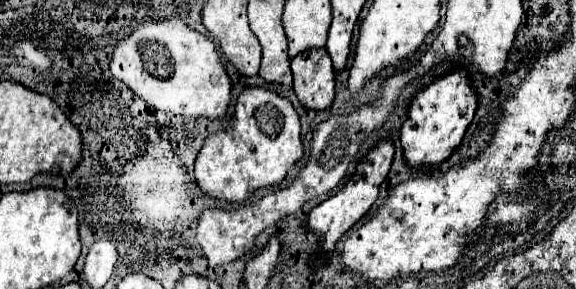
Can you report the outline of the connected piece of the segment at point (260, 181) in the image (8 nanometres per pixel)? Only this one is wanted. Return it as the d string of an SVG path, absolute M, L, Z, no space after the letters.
M248 88L240 94L236 102L236 112L234 120L228 130L210 134L208 140L204 142L198 158L196 158L196 182L204 194L216 200L226 200L230 204L240 204L252 198L252 194L260 188L266 186L278 186L288 170L300 162L304 156L304 146L300 138L300 118L292 104L286 98L280 98L278 94L264 90L264 88Z

